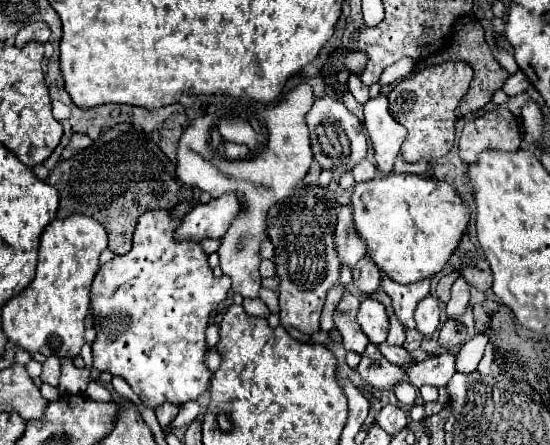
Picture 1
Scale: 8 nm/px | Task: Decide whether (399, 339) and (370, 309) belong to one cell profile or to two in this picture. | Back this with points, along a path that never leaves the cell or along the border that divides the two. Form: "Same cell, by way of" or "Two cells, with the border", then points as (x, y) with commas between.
Two cells, with the border (386, 342), (388, 331), (390, 328), (390, 318)

